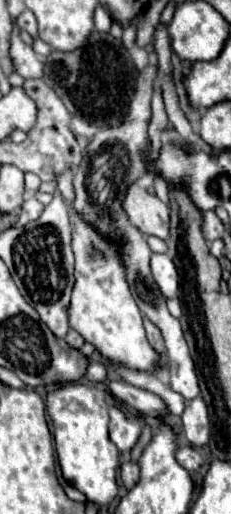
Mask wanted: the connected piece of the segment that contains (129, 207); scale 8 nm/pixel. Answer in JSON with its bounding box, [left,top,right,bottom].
[123,184,169,240]

